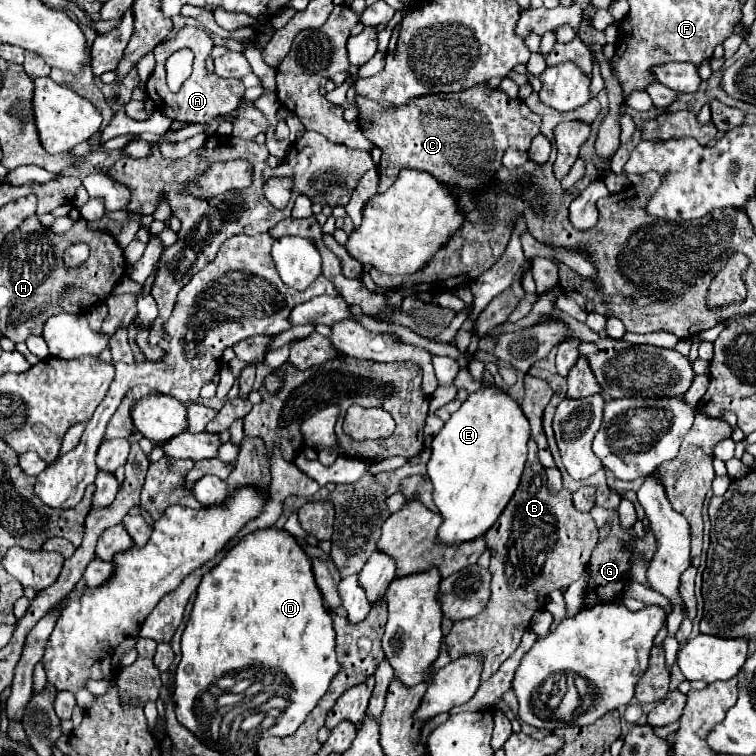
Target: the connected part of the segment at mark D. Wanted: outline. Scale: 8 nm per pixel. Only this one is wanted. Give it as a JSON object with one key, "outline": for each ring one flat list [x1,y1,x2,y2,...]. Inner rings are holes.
{"outline":[[267,528,267,530,257,530,249,536,245,536,235,548,231,548,225,558,209,570,199,588,197,588,197,598,193,604,191,618,187,622,187,628,181,636,181,662,177,666,175,674,175,714,181,726,191,730,207,748,217,750,221,754,239,754,245,752,247,746,253,746,263,734,267,736,291,736,307,718,307,714,315,708,319,698,327,692,331,680,339,672,339,662,335,658,335,630,333,630,333,620,329,610,323,606,323,596,319,594,319,588,315,584,313,572,311,572,311,560,307,554,301,550,301,546,295,542,291,534,285,530,277,528]]}

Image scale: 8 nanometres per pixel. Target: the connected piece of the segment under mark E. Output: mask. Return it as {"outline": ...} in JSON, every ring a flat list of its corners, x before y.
{"outline":[[495,386,471,394,433,438,427,476,433,482,433,502,443,518,437,540,463,544,483,536,515,494,527,460,529,422,521,406]]}

